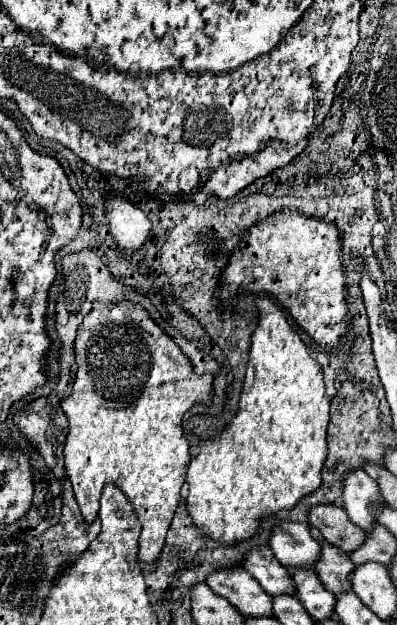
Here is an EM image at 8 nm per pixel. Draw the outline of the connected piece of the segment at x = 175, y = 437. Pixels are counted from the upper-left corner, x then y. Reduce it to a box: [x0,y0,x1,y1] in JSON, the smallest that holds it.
[61,301,213,563]

